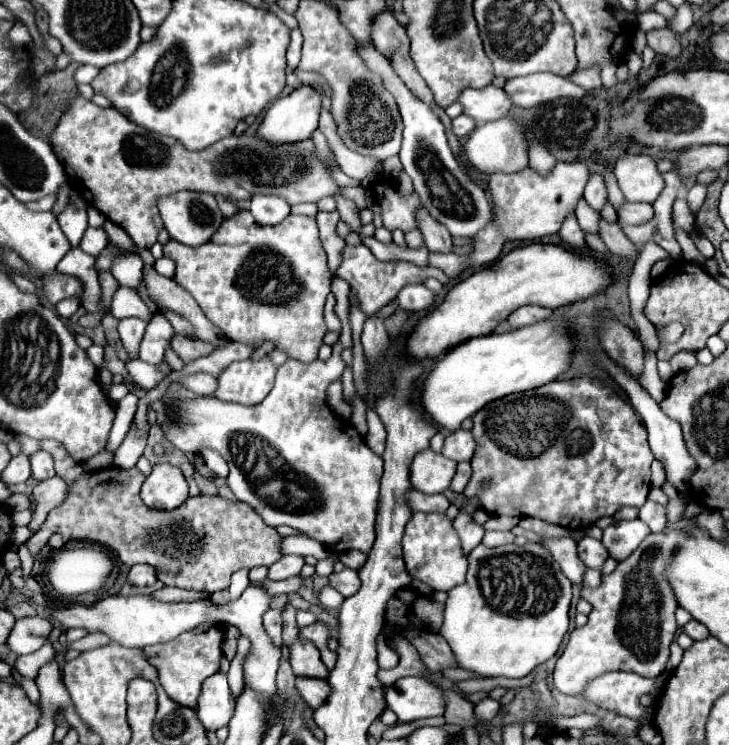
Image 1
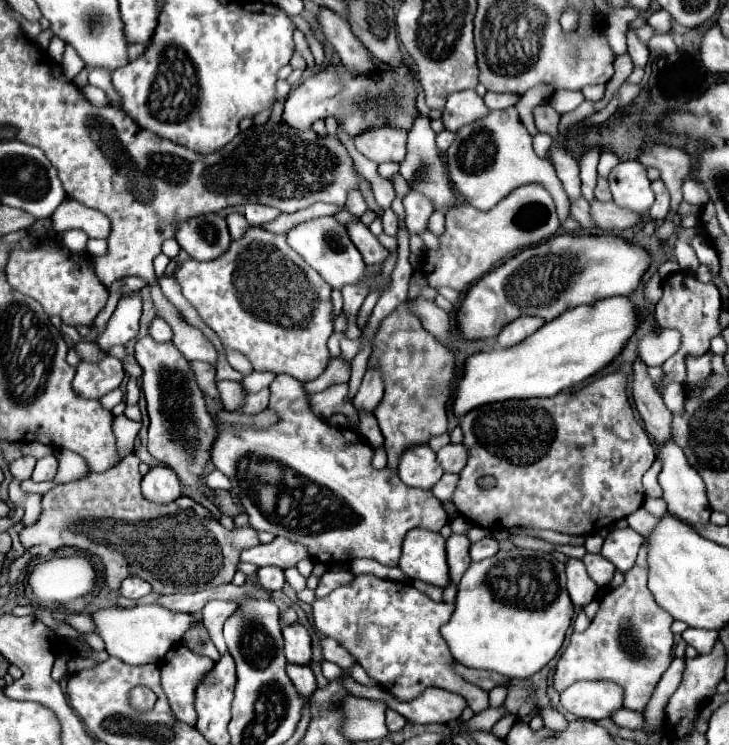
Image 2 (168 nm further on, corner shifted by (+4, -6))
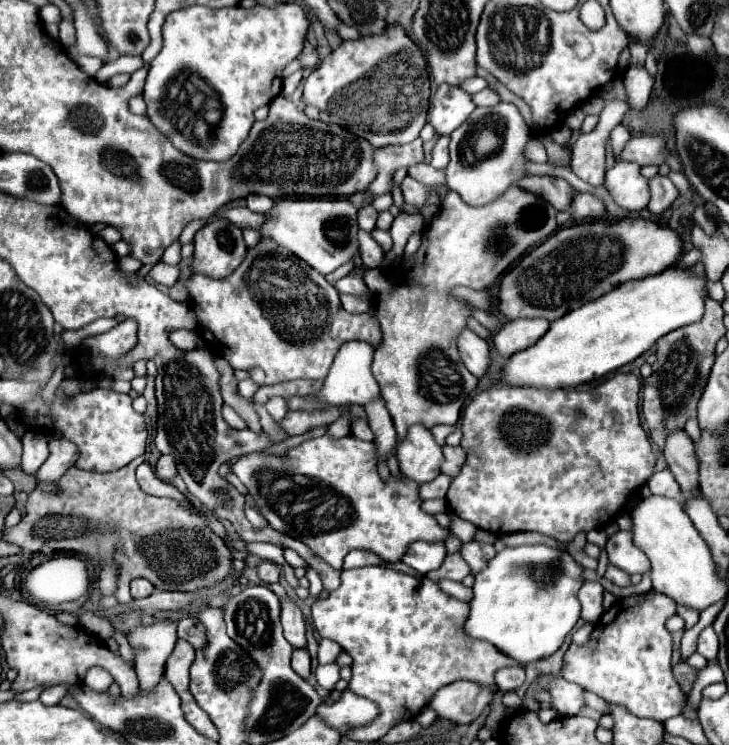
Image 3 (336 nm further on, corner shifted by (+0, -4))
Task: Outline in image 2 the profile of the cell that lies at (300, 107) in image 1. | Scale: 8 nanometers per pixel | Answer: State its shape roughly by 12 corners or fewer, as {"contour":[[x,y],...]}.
{"contour":[[323,67],[289,93],[281,121],[307,131],[331,115],[357,135],[409,127],[417,89],[395,75]]}

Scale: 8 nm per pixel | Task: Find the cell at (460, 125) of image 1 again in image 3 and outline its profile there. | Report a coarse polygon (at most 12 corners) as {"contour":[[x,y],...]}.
{"contour":[[439,137],[429,165],[445,169],[449,165],[449,137]]}

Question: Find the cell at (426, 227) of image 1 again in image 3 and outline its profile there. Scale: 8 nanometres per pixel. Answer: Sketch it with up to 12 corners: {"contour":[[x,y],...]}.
{"contour":[[409,175],[401,181],[405,201],[421,209],[429,187]]}

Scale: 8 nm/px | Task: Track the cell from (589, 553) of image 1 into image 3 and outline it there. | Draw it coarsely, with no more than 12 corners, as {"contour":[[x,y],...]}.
{"contour":[[607,567],[605,579],[627,587],[631,585],[631,577],[625,571]]}

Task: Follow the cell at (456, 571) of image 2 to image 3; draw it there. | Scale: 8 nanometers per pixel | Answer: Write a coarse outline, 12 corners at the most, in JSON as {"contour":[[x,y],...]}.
{"contour":[[459,553],[447,555],[443,565],[429,571],[431,581],[463,581],[471,573]]}

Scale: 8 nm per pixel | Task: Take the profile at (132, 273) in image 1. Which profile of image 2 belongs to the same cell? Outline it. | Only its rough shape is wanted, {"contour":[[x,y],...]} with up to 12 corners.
{"contour":[[139,291],[121,297],[105,331],[101,349],[121,345],[139,331]]}

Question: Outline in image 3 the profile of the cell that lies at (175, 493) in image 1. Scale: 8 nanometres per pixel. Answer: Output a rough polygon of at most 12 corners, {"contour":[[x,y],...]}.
{"contour":[[161,455],[155,473],[163,481],[177,475],[175,459]]}

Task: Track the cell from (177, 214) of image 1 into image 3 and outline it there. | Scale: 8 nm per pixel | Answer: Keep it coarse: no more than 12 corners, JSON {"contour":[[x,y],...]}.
{"contour":[[213,217],[195,235],[191,273],[225,279],[243,263],[241,227]]}

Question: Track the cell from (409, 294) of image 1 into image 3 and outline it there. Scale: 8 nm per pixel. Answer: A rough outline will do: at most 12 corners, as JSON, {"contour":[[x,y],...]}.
{"contour":[[465,329],[457,347],[463,365],[483,377],[491,363],[489,343]]}

